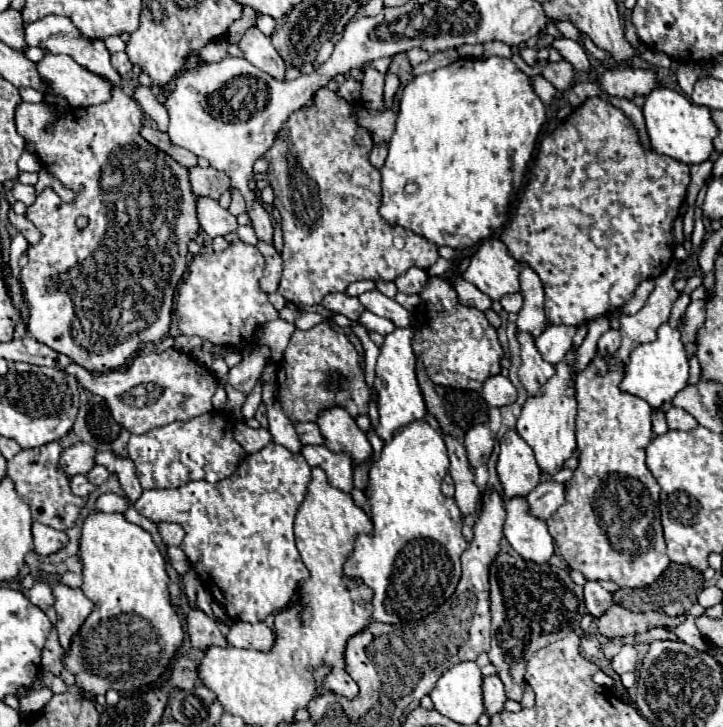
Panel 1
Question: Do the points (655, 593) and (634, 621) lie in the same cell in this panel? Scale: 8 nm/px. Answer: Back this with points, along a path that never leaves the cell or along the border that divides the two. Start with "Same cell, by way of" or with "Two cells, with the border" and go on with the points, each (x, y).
Two cells, with the border (615, 603), (636, 612), (657, 610), (665, 612), (670, 616), (685, 615)

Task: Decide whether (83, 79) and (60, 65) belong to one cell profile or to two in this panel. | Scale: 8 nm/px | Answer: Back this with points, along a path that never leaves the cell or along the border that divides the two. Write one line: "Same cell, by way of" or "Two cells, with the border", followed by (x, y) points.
Same cell, by way of (72, 73)

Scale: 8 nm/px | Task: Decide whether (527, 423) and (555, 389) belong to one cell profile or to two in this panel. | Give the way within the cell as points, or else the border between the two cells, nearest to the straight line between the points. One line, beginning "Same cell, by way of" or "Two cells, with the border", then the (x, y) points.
Same cell, by way of (546, 411)

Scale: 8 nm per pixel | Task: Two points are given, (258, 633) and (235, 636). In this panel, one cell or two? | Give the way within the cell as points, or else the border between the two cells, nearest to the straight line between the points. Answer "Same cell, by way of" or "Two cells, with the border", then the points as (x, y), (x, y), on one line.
Same cell, by way of (246, 632)

